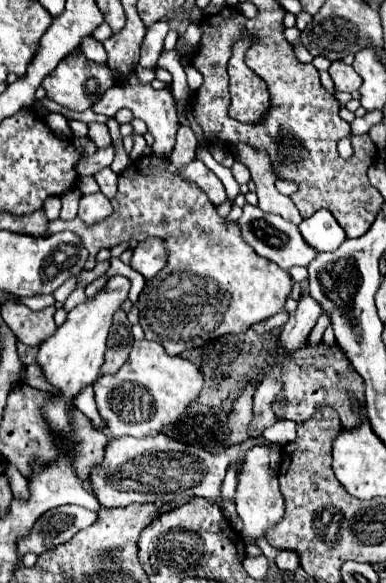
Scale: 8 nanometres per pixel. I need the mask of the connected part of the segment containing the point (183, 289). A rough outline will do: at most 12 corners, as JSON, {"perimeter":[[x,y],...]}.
{"perimeter":[[131,161],[113,213],[75,231],[103,247],[159,235],[169,263],[137,309],[167,353],[279,313],[293,279],[175,171]]}

